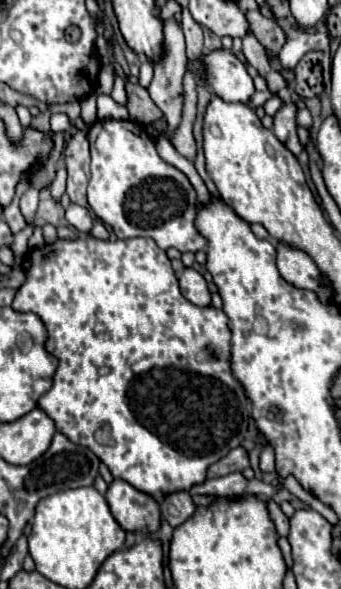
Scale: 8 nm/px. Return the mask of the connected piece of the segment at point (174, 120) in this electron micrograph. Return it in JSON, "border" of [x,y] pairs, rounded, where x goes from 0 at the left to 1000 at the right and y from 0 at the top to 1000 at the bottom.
{"border":[[[496,31],[478,37],[478,81],[484,88],[472,92],[472,98],[455,102],[455,129],[443,146],[431,149],[449,173],[466,180],[466,187],[478,190],[490,214],[484,224],[507,224],[519,221],[525,207],[531,207],[531,190],[537,190],[537,129],[543,129],[543,65],[537,65],[537,51],[525,44],[525,37],[513,31]]]}

